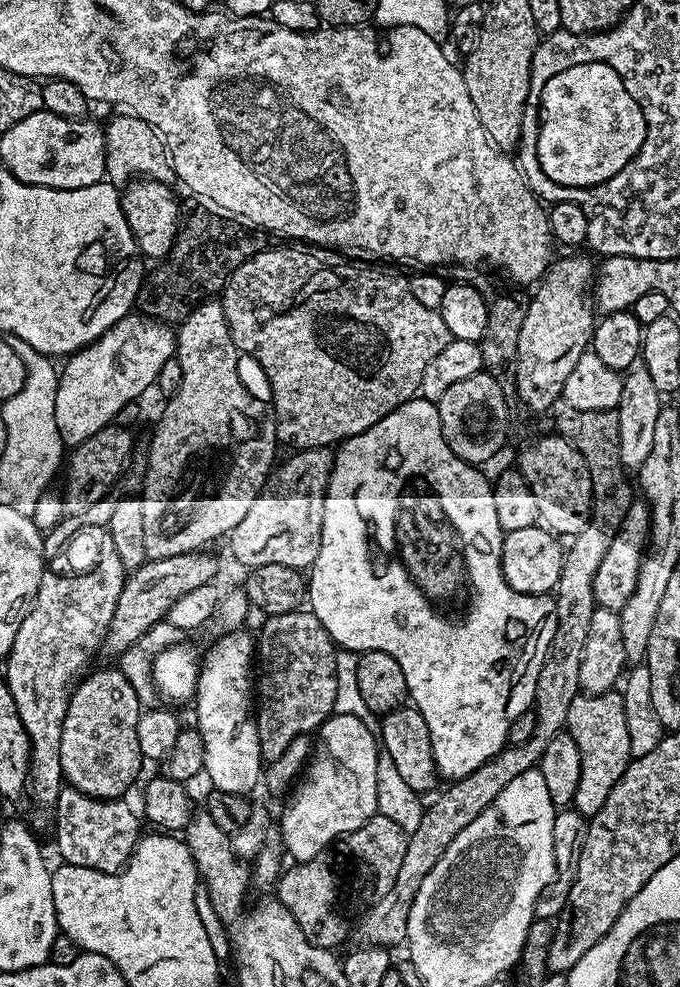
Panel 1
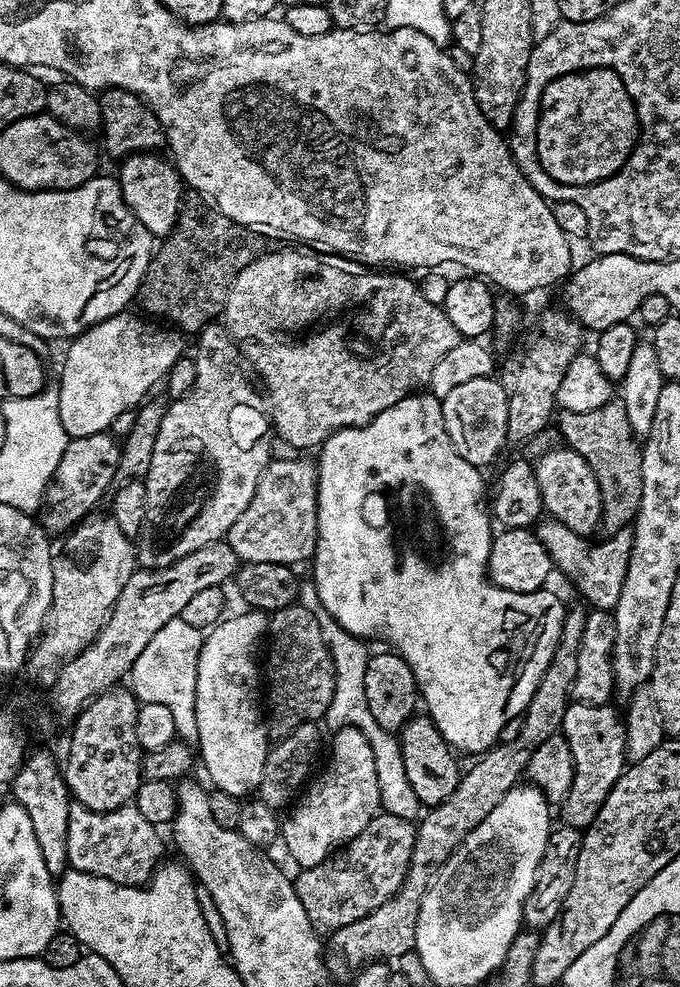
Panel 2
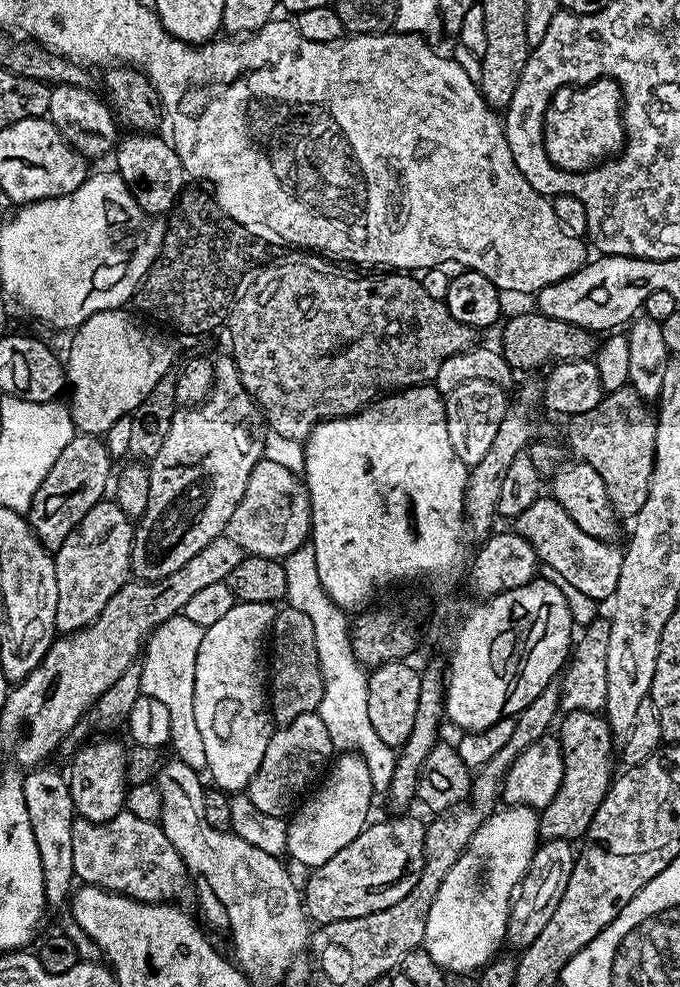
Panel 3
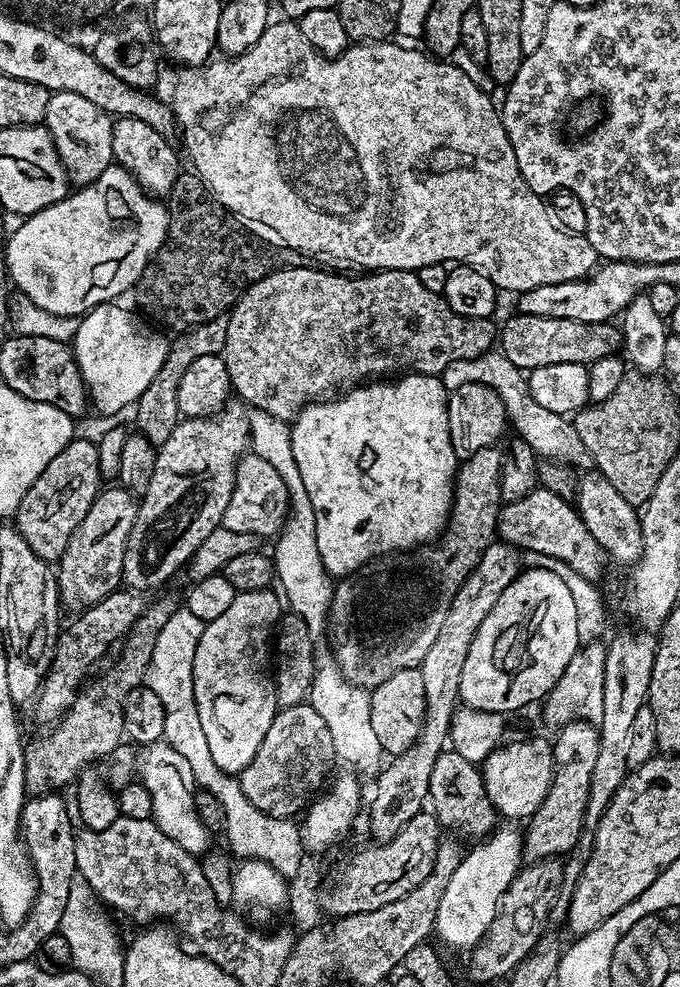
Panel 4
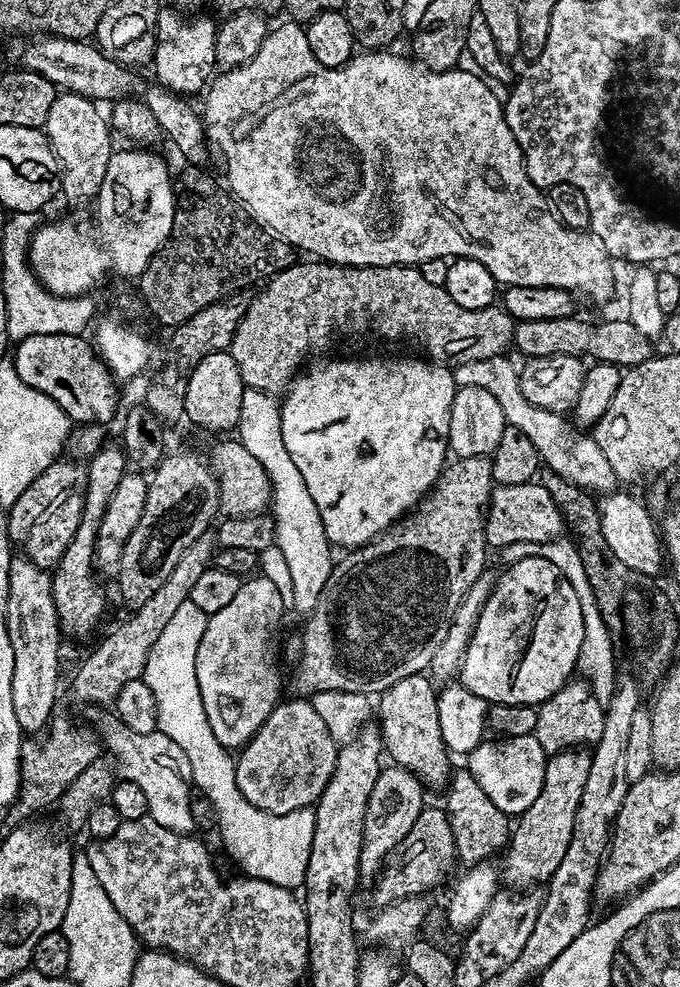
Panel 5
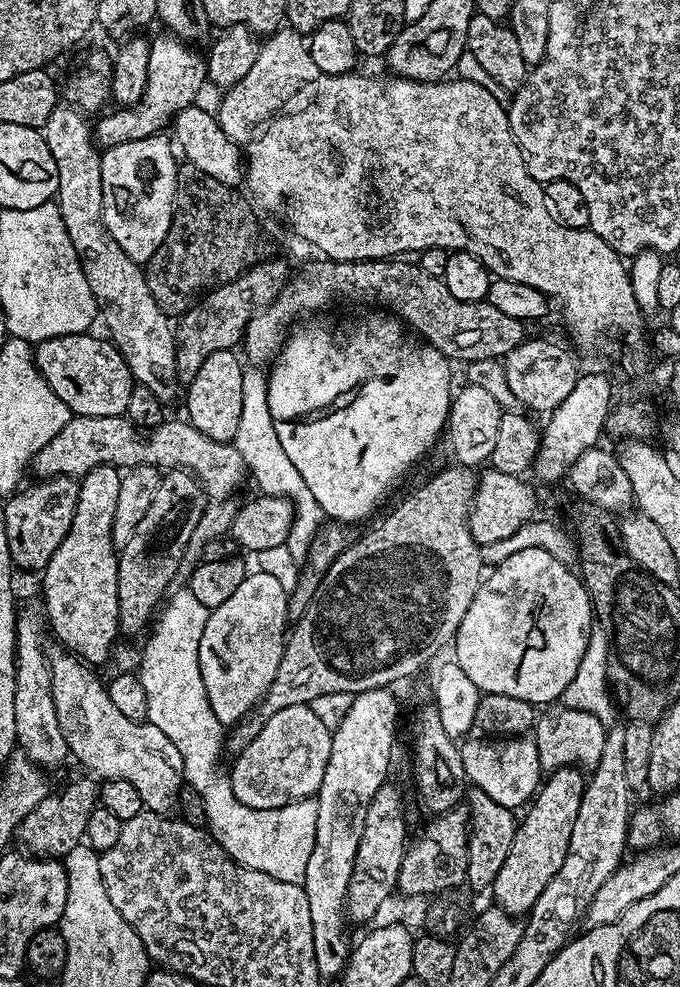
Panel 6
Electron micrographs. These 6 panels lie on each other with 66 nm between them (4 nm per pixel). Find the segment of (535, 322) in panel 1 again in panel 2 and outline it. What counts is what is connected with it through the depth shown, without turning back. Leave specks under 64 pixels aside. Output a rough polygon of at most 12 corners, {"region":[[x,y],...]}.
{"region":[[548,312],[508,394],[508,440],[551,425],[586,335]]}

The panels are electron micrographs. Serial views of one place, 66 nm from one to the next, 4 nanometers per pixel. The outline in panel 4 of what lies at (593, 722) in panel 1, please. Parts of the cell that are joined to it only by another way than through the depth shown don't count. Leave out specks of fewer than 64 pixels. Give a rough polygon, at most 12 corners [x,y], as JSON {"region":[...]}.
{"region":[[575,720],[552,745],[554,774],[527,817],[528,862],[571,853],[586,828],[597,725]]}

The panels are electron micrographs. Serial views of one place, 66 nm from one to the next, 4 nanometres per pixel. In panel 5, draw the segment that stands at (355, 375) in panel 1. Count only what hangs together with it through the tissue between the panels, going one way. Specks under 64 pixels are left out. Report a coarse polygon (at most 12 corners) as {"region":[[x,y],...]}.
{"region":[[297,262],[243,309],[245,388],[283,393],[315,348],[373,332],[449,366],[517,321],[419,267]]}

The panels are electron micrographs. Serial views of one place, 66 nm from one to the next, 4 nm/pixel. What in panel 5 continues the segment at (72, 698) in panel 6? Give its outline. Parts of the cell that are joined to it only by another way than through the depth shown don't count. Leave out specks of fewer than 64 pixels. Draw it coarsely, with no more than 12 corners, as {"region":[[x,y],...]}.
{"region":[[109,718],[100,732],[119,775],[146,793],[152,820],[196,828],[190,762],[158,730]]}

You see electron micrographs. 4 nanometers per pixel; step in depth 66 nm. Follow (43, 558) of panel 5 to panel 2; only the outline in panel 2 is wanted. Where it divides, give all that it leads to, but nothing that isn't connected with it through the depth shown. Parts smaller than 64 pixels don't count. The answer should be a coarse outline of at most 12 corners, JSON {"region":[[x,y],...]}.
{"region":[[69,439],[38,523],[67,533],[113,487],[121,441]]}

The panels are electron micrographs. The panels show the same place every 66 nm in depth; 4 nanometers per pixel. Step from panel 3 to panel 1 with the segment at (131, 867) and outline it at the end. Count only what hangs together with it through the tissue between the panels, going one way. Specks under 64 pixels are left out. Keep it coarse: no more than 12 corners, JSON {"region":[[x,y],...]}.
{"region":[[61,787],[65,864],[119,872],[142,835],[127,799]]}

